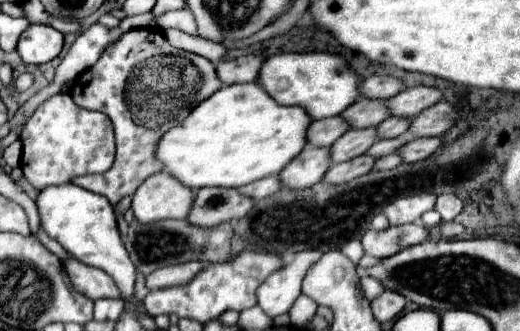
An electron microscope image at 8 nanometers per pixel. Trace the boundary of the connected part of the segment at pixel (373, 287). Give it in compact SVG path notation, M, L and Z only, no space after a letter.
M364 276L364 278L360 278L360 284L362 284L364 296L366 296L368 300L372 300L374 296L378 296L378 292L384 290L384 288L382 288L382 282L378 282L378 280L372 278L372 276Z

